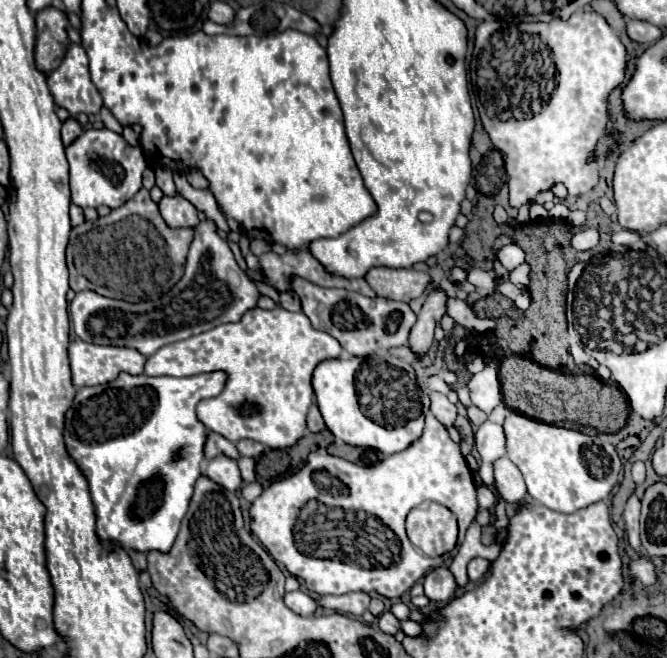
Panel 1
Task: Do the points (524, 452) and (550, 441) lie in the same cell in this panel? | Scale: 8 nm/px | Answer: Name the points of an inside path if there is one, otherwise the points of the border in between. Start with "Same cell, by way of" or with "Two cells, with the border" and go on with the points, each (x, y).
Same cell, by way of (541, 456)

